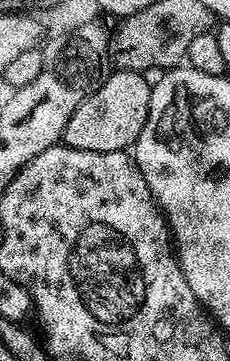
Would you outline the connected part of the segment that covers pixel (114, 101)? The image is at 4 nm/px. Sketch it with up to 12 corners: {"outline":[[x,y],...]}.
{"outline":[[111,72],[68,119],[80,151],[126,151],[148,119],[143,74]]}

